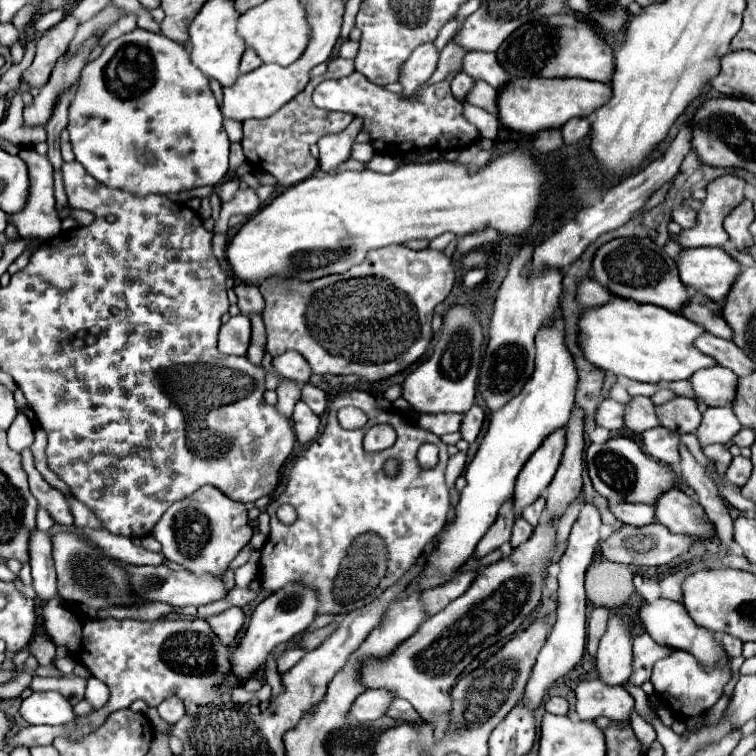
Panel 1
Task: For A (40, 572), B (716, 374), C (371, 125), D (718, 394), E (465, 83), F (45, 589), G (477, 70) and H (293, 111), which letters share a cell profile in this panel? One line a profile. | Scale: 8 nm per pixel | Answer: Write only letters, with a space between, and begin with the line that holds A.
A F
B D
C
E
G
H

